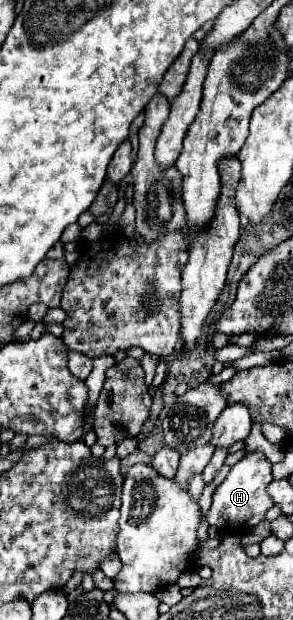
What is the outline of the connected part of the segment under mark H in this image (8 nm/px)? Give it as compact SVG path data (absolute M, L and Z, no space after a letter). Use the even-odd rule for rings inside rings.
M248 452L238 464L232 466L226 480L216 488L212 496L212 506L206 514L206 522L218 530L238 530L248 532L258 522L266 518L266 512L274 506L268 496L268 484L272 482L272 464L262 452Z

